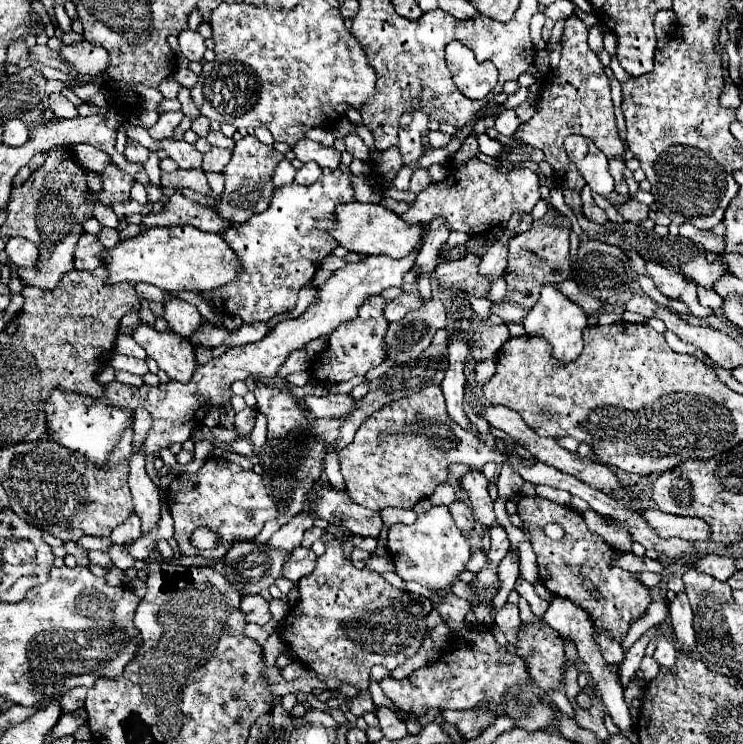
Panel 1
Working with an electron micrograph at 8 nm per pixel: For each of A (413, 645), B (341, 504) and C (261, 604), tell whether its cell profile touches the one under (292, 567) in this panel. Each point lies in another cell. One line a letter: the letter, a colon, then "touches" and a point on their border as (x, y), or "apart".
A: touches (309, 573)
B: apart
C: apart

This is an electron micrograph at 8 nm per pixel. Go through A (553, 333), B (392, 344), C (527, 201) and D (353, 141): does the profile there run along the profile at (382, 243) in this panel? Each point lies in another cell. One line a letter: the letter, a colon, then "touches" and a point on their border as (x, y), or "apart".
A: apart
B: apart
C: touches (412, 224)
D: apart

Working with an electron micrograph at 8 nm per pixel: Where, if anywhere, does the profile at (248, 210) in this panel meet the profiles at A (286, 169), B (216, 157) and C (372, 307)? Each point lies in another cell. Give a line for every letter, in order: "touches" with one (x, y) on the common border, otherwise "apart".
A: touches (272, 173)
B: touches (228, 161)
C: apart

